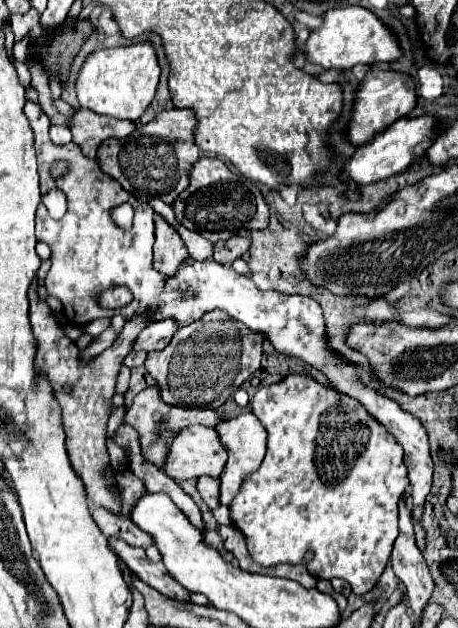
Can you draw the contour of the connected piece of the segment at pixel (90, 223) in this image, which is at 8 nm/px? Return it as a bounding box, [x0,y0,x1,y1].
[25,101,433,521]

